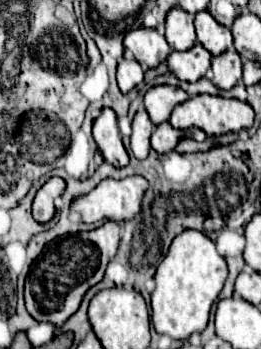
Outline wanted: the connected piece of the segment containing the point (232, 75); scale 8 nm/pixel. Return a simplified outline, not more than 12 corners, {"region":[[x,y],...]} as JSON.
{"region":[[223,51],[211,59],[213,83],[231,89],[241,81],[239,53]]}

